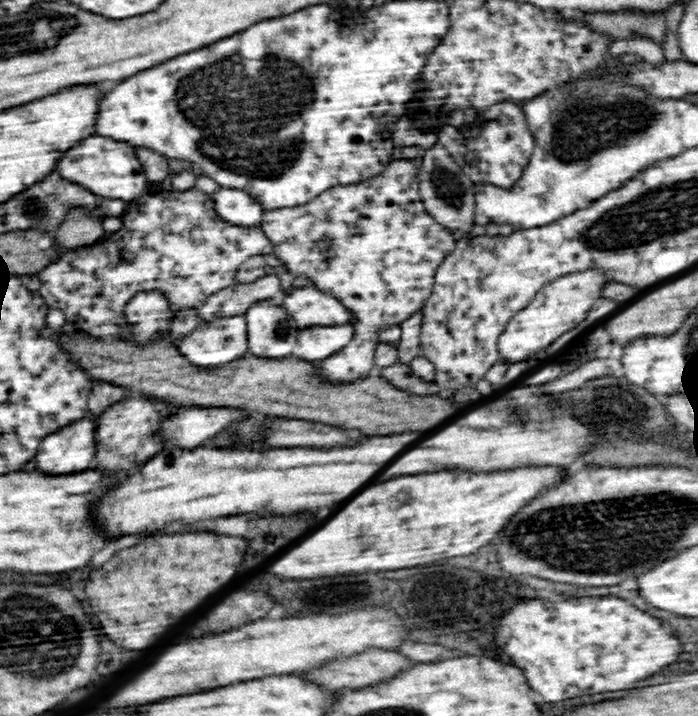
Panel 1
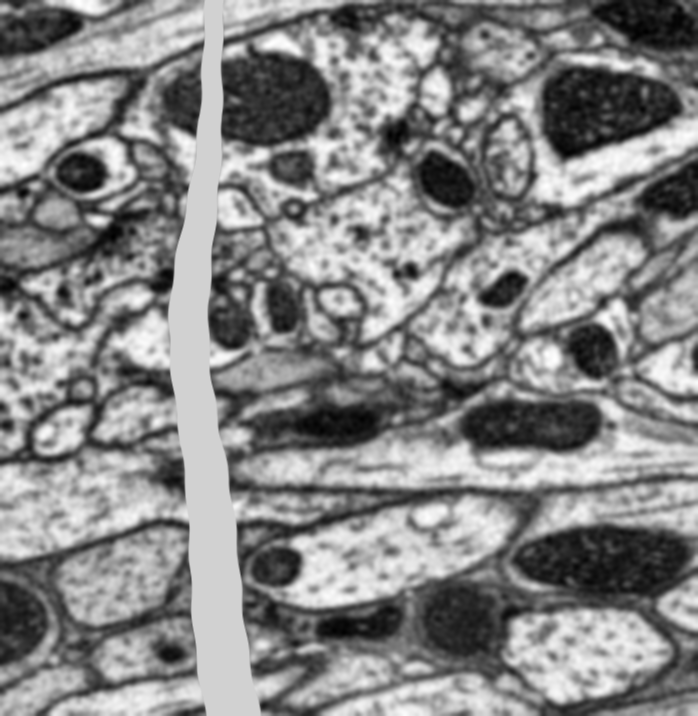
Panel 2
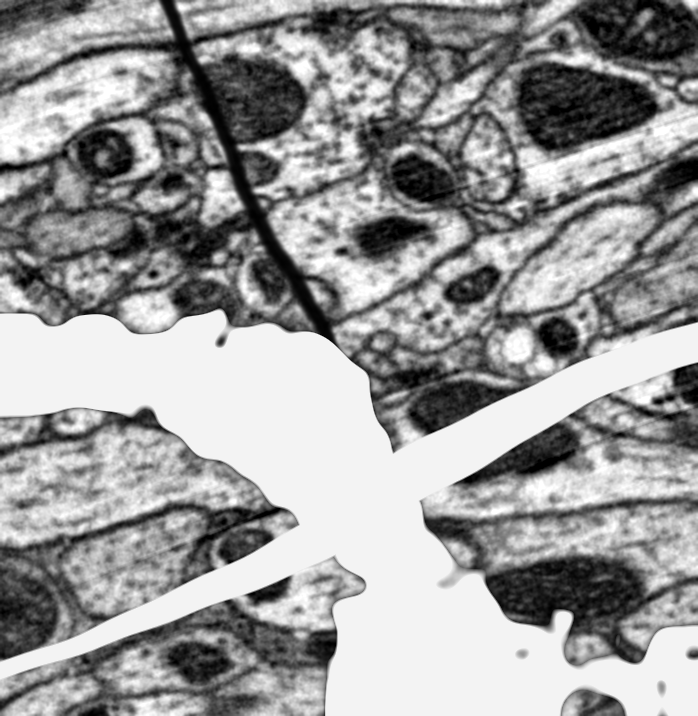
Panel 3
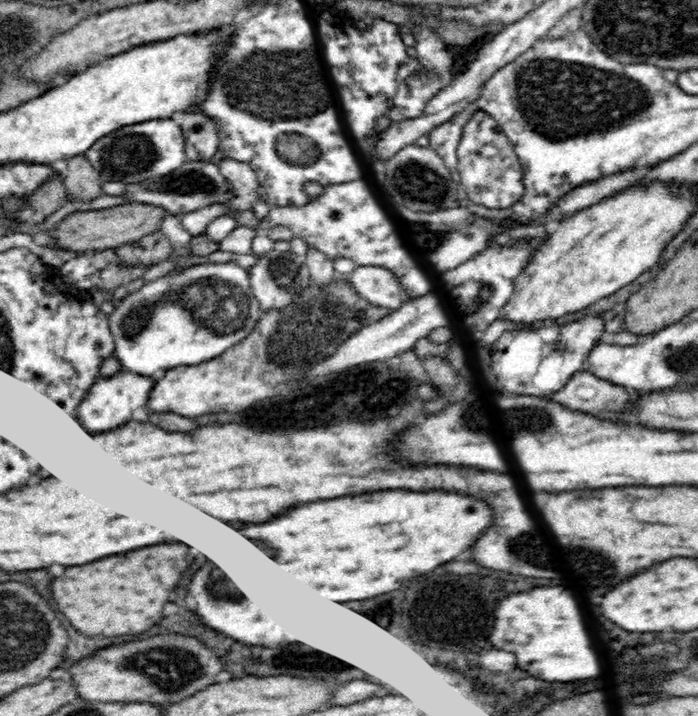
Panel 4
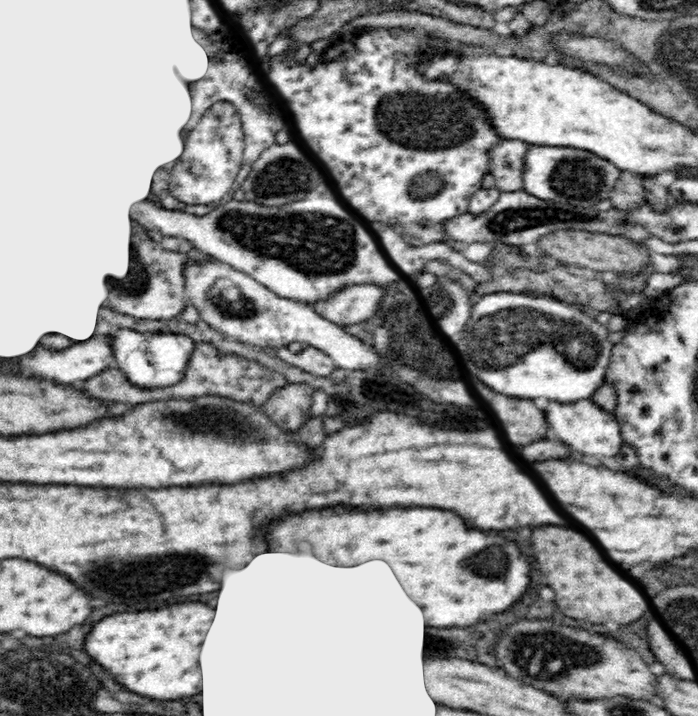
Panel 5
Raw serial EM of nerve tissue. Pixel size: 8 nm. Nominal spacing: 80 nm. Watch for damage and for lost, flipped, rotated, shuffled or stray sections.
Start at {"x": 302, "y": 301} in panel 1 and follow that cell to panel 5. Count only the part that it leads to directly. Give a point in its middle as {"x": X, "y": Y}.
{"x": 348, "y": 306}

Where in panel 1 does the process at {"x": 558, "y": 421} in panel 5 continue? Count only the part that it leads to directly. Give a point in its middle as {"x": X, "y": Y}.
{"x": 67, "y": 451}

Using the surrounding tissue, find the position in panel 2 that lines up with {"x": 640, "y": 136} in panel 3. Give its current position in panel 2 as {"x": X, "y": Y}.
{"x": 660, "y": 139}

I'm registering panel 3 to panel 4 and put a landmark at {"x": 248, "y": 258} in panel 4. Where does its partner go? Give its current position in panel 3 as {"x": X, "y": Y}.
{"x": 229, "y": 260}

